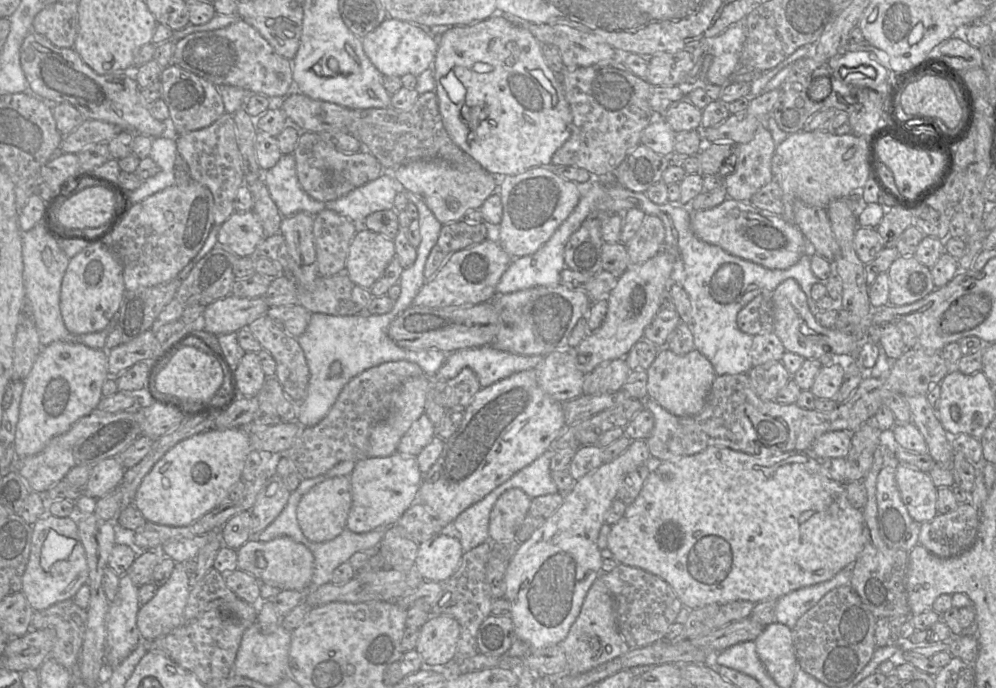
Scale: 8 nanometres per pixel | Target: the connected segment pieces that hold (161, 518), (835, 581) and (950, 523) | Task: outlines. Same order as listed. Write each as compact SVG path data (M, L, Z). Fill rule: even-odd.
M213 428L184 439L169 449L144 476L134 505L149 522L174 527L190 525L226 501L230 489L243 480L242 471L251 449L247 428Z
M847 567L833 578L810 586L794 590L777 600L776 621L793 629L798 619L813 608L829 591L844 585L850 585L852 567Z
M963 503L949 513L938 513L931 521L921 523L918 543L936 557L947 559L967 551L975 542L980 513L972 503Z

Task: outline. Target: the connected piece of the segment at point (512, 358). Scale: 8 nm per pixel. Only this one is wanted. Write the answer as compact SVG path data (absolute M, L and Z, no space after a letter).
M492 345L465 348L448 354L443 365L430 379L446 381L456 377L463 368L469 367L484 388L516 372L535 369L543 358L544 355L520 355L502 351Z

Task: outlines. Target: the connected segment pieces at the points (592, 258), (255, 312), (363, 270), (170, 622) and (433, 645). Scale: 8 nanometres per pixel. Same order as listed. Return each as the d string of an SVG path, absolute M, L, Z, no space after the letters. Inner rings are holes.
M592 214L569 238L564 261L567 268L585 275L602 271L601 251L604 244L601 225L605 216L611 214Z
M230 294L205 307L203 330L216 336L237 333L268 309L263 297L239 298Z
M357 225L349 247L345 273L353 283L370 290L394 257L394 240L368 230L365 225Z
M176 562L168 581L138 611L137 626L141 639L154 640L182 625L190 589L184 563Z
M432 615L420 627L415 649L425 667L444 667L456 660L456 646L460 637L460 625L448 615Z

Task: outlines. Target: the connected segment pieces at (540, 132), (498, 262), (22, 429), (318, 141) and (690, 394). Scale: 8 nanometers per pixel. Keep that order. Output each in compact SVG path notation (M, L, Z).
M492 16L475 24L443 29L444 32L438 35L438 48L431 68L436 82L435 93L442 122L454 143L477 161L486 171L495 177L499 177L499 182L500 177L518 175L536 167L549 165L555 152L571 135L572 114L569 103L565 98L559 77L560 74L555 74L546 64L542 44L530 31L512 24L503 16Z
M490 239L456 251L431 279L426 280L411 306L436 308L490 301L496 294L496 286L512 260L498 241Z
M56 341L42 347L24 380L15 433L17 458L40 453L54 437L67 432L80 418L89 415L103 398L102 386L109 377L106 349Z
M302 131L294 150L296 171L303 190L321 202L336 200L352 190L377 179L384 169L377 158L367 150L344 153L326 143L319 133Z
M667 346L659 348L655 360L646 371L648 397L676 416L695 416L702 412L717 376L711 362L697 349L677 355Z

